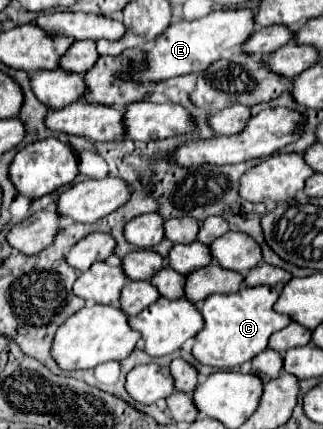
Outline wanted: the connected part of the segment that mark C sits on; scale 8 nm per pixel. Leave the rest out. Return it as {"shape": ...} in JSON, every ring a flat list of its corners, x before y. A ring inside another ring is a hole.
{"shape":[[241,286,233,294,207,296,201,308,205,326,195,336,195,346,191,350,195,360,199,364,207,364,213,368,223,368,223,370,235,368,247,360,253,360,259,352,267,348,269,336,291,322,289,316,277,314,273,310,277,296,279,296,279,290,271,286,255,286,255,288]]}

